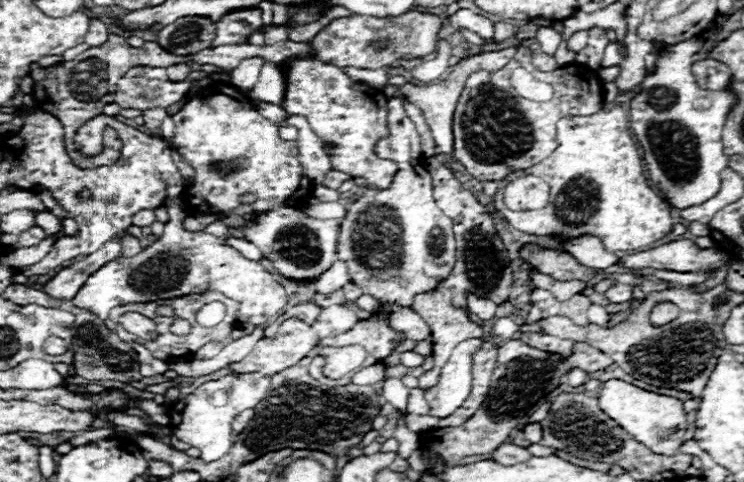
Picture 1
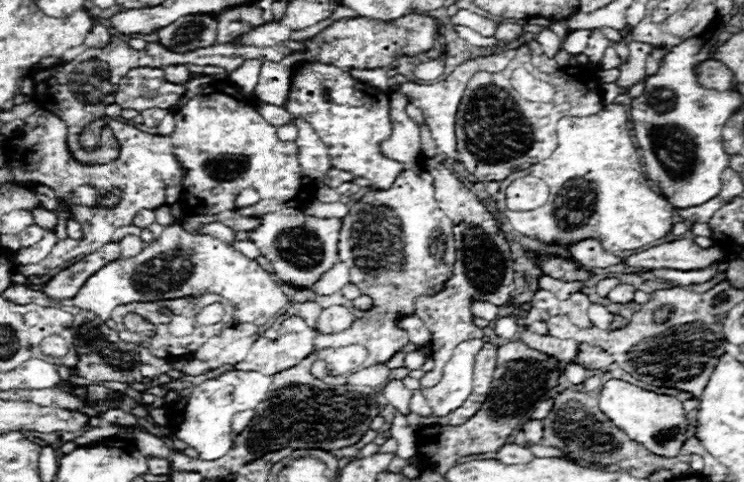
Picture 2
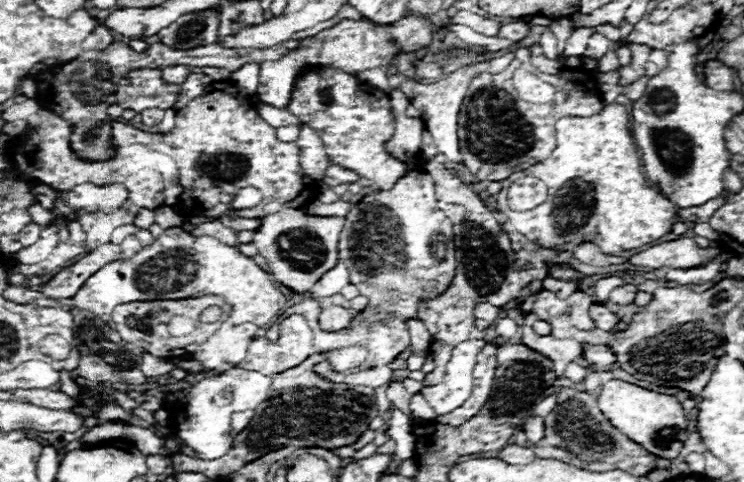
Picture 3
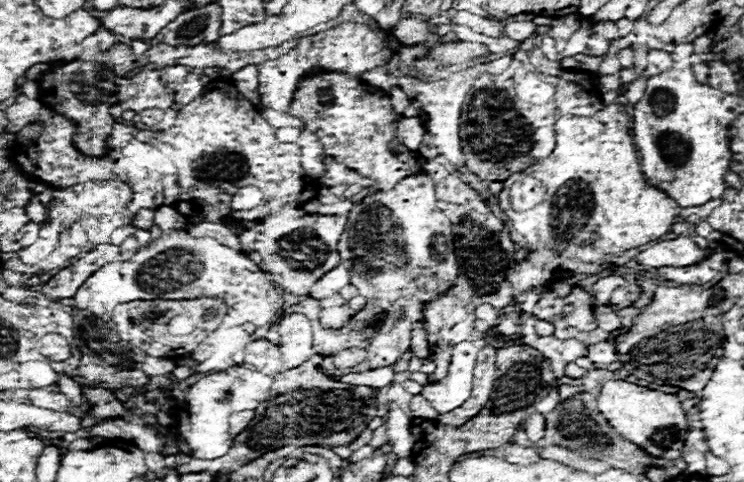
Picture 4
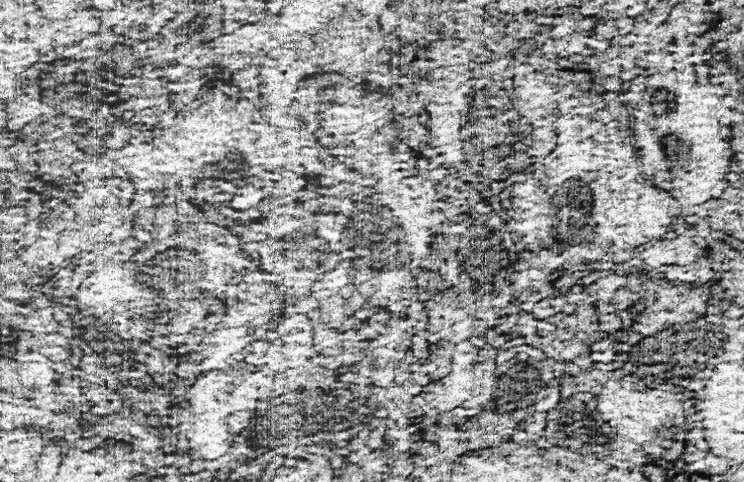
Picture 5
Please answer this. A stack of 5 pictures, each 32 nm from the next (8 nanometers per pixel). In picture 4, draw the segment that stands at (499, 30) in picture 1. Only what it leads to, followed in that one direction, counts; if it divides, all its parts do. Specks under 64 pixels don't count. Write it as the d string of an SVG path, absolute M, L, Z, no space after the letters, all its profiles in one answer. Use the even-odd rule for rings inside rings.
M522 20L522 22L506 22L504 24L504 32L502 32L502 36L508 36L508 38L512 38L512 40L526 40L532 32L534 32L534 28L536 28L536 24L534 22L530 22L530 20Z

